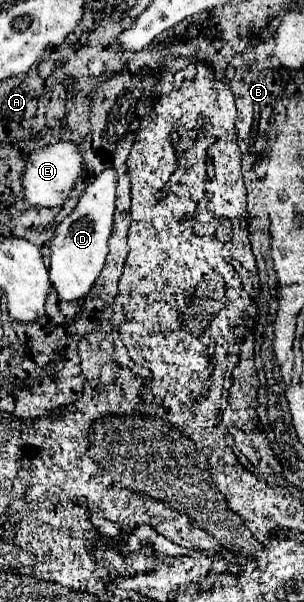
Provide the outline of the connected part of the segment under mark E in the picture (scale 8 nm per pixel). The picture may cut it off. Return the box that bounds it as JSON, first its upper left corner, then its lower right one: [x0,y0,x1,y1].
[22,142,82,206]

